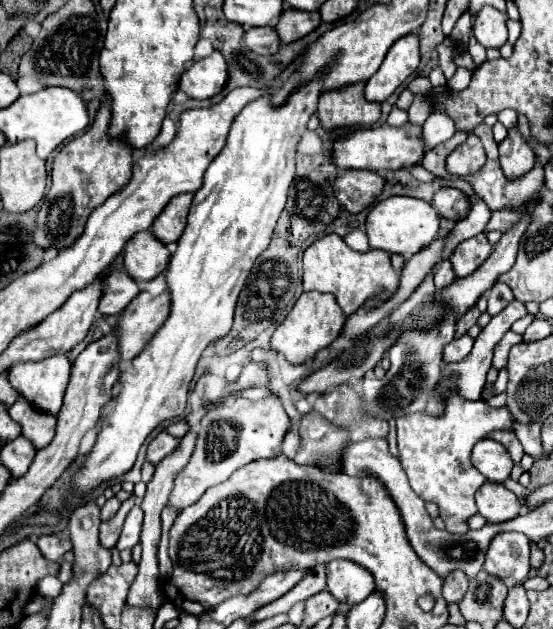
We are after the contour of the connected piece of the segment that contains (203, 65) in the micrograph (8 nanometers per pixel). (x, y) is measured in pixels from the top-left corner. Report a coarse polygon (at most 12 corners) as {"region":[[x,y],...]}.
{"region":[[214,50],[184,70],[178,88],[190,98],[216,96],[228,80]]}

